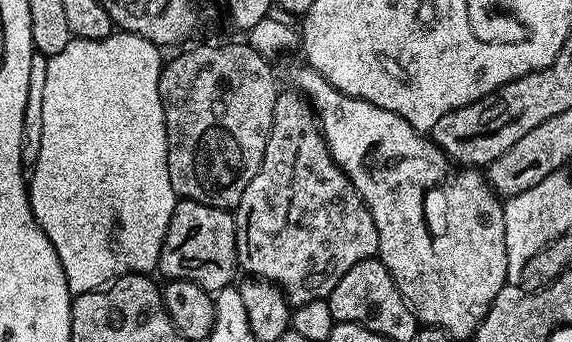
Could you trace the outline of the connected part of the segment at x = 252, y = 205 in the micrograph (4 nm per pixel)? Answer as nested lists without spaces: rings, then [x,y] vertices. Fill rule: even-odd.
[[[299,92],[277,93],[272,127],[266,140],[266,152],[254,180],[246,184],[242,200],[234,208],[236,220],[236,261],[245,275],[256,280],[273,282],[284,291],[293,307],[310,300],[327,299],[328,294],[362,260],[379,251],[378,228],[368,211],[368,205],[352,186],[352,181],[340,171],[320,133],[320,123],[309,99]]]

